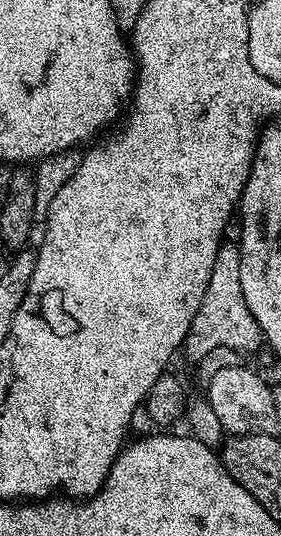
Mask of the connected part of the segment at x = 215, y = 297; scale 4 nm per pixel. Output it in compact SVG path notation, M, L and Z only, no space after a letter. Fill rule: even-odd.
M231 243L222 244L220 251L216 253L215 264L211 269L211 278L204 292L203 302L200 303L199 311L193 320L190 333L185 337L183 346L183 355L185 353L192 363L198 363L205 355L209 355L210 351L220 347L229 347L237 352L247 353L262 346L261 329L243 298L240 258L240 250Z

